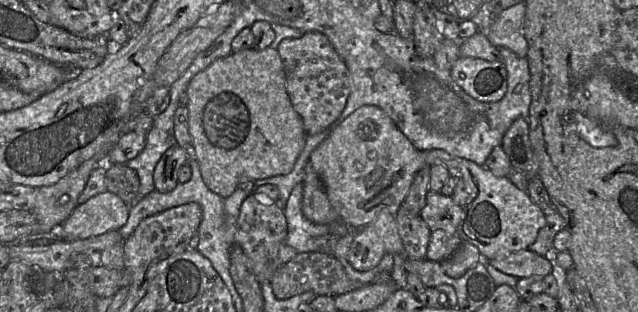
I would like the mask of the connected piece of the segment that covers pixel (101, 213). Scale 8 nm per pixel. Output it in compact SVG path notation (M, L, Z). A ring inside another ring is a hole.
M106 190L83 204L53 230L68 239L79 240L119 230L128 219L130 206L119 196Z

